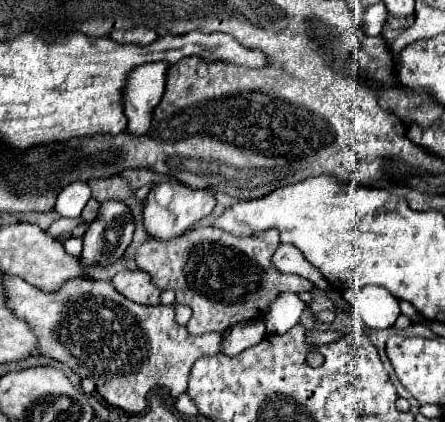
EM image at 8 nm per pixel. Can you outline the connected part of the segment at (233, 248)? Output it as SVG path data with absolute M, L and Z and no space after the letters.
M198 227L188 231L186 235L170 241L158 241L158 239L148 239L140 249L136 249L134 261L136 267L150 273L152 283L166 291L172 289L176 293L176 303L184 303L192 307L192 319L188 321L186 329L190 335L204 335L204 333L224 333L230 325L240 323L240 321L250 321L250 319L262 319L268 313L268 305L276 299L280 293L300 293L300 291L310 291L312 283L300 275L286 275L280 273L272 265L272 253L280 245L278 241L278 231L264 231L264 235L248 235L248 237L236 237L228 235L228 231L220 231L218 227Z

